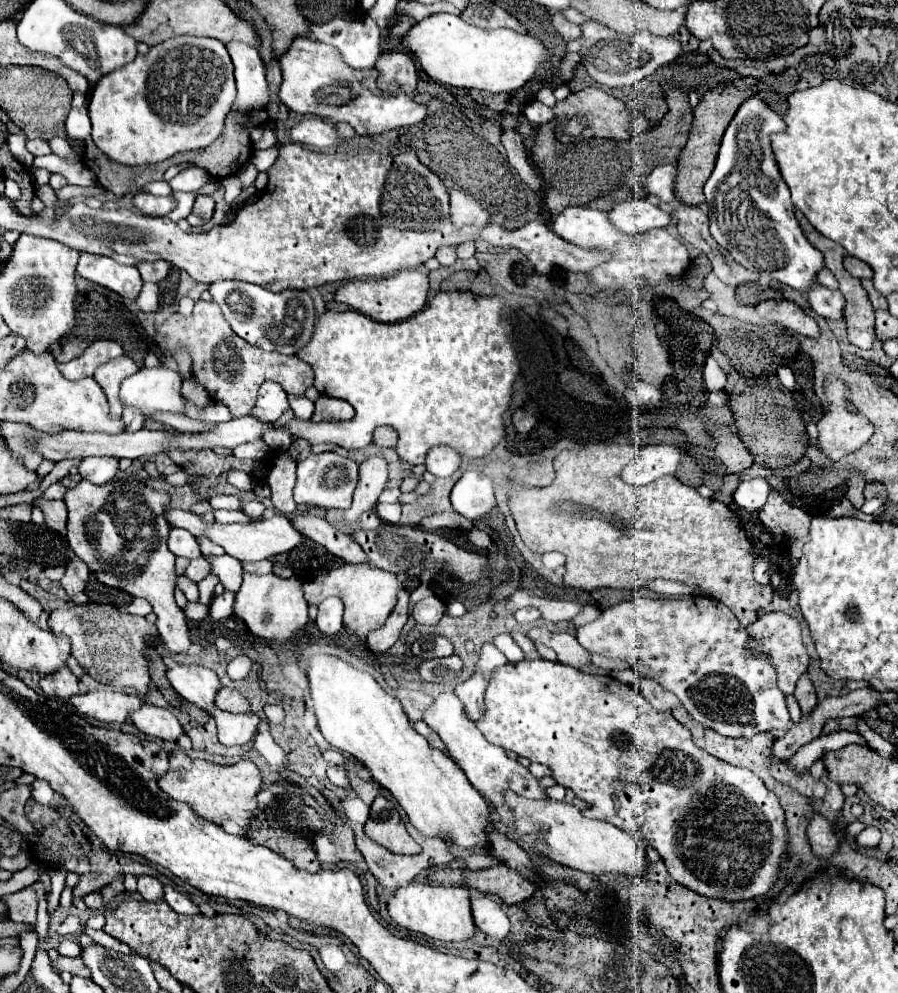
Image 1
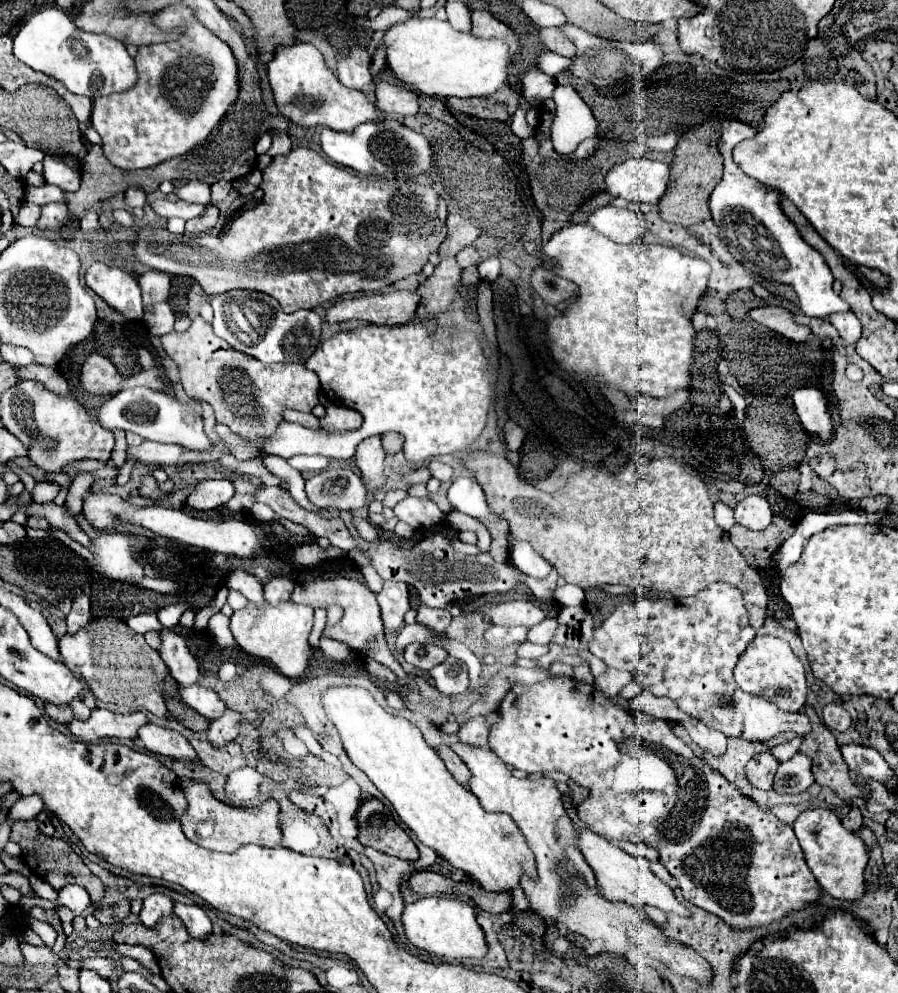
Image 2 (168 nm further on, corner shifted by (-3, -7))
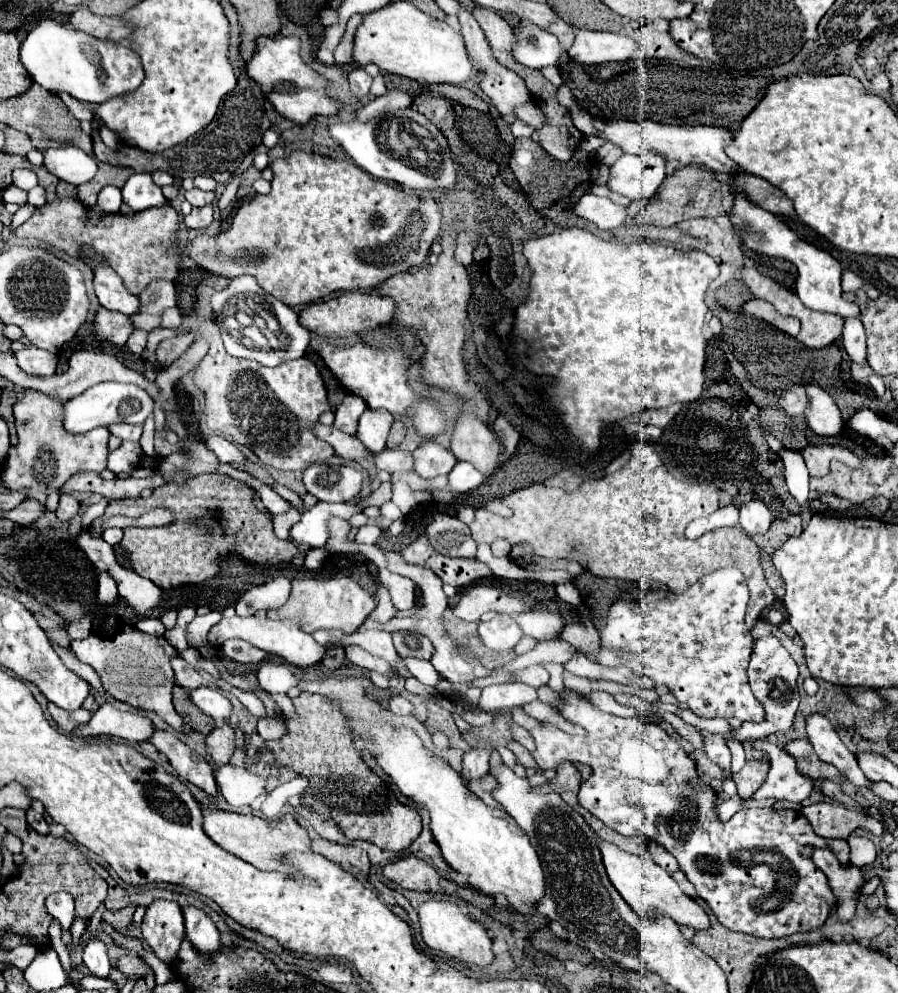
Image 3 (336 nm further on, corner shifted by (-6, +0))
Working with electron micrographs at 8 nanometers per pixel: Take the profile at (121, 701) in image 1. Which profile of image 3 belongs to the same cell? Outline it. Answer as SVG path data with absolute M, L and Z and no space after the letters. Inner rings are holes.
M104 703L102 707L98 707L98 711L94 711L88 723L74 729L74 735L78 737L108 735L126 741L146 741L152 735L152 731L154 725L146 715L120 711L114 705Z

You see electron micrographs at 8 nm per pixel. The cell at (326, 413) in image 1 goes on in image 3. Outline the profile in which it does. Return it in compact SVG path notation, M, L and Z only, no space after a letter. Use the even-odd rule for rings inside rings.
M346 395L344 401L338 405L338 409L334 411L334 415L336 415L334 427L348 433L348 435L354 435L356 427L358 427L358 419L366 411L366 407L368 405L360 397Z

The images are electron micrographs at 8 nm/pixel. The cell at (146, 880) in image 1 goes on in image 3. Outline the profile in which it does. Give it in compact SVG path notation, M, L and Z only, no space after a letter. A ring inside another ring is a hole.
M164 899L148 905L142 921L142 935L158 959L166 964L172 963L184 939L184 917L180 905Z

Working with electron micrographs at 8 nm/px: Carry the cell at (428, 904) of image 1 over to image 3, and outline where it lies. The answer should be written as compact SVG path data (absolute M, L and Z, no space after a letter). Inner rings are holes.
M446 899L424 901L418 907L418 917L420 917L422 939L430 949L442 951L464 963L474 963L480 967L492 963L494 953L492 953L492 939L488 937L488 931L484 927L480 927L474 919L470 919L466 913L462 913L458 903L446 901Z

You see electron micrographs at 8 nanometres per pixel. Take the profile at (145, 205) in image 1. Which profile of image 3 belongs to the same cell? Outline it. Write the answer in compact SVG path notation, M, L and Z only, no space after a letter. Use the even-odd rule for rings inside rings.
M190 189L184 193L184 199L192 205L192 207L204 207L208 203L216 201L216 191L200 191L200 189Z

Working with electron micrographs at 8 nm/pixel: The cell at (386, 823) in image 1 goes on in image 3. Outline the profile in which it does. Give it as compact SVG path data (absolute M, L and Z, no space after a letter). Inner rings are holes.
M300 693L292 703L294 703L300 717L298 719L284 719L288 733L278 741L266 741L266 745L276 755L276 761L280 765L290 767L296 773L310 777L310 787L306 789L302 803L306 807L314 809L316 813L334 819L344 829L344 835L348 839L364 839L364 841L370 841L370 843L374 843L382 849L388 849L388 851L408 849L412 845L412 841L422 831L420 815L418 815L418 811L398 803L398 799L388 789L388 785L378 775L374 775L366 767L366 763L360 759L360 753L356 751L356 747L352 743L354 735L346 723L346 717L340 713L338 705L328 701L326 697L310 695L310 693Z

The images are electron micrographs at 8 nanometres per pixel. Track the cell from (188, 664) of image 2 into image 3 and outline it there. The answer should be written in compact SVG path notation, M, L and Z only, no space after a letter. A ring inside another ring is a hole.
M176 653L172 657L172 669L174 669L174 675L176 675L176 683L182 685L184 689L196 689L196 687L204 685L202 675L194 667L190 667L180 653Z

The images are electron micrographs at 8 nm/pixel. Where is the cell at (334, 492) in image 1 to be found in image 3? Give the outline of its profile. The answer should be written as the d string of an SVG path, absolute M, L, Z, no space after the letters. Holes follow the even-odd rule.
M314 463L304 471L304 487L320 501L354 501L362 489L362 473L350 465Z

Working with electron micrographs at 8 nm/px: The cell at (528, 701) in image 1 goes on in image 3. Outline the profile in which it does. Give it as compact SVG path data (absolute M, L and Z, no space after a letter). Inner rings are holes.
M574 693L560 697L558 713L566 721L580 725L586 735L580 737L564 733L548 721L532 727L530 735L536 743L536 751L532 751L532 757L536 761L536 767L540 771L546 771L566 761L570 761L572 765L590 765L592 777L580 787L580 805L620 835L642 835L650 841L656 839L660 845L664 845L664 849L676 857L688 881L696 887L698 897L706 901L706 905L714 911L714 915L724 927L728 927L730 931L772 939L794 935L798 931L812 931L824 925L834 905L834 895L828 887L826 875L818 867L814 867L810 855L814 853L814 847L834 847L840 861L848 863L850 847L844 839L818 837L800 811L746 807L730 821L720 821L716 811L716 791L712 791L712 787L700 779L694 759L660 725L644 723L640 719L622 719L604 713L596 705L592 705L588 697Z

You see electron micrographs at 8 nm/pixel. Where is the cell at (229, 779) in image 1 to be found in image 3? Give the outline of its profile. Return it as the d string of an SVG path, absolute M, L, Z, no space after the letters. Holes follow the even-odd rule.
M202 807L202 829L204 833L222 849L230 851L232 855L252 863L258 869L278 869L278 871L288 871L278 863L278 855L290 853L294 849L298 851L310 851L310 839L306 831L296 823L292 815L284 815L278 821L268 821L258 815L242 815L242 813L228 813L220 811L216 807Z

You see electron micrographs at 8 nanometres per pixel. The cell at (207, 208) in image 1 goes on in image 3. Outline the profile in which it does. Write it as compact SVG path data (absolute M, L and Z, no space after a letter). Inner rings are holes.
M212 205L194 207L192 213L188 217L184 217L184 223L186 223L188 229L206 229L212 223L212 215L214 215Z

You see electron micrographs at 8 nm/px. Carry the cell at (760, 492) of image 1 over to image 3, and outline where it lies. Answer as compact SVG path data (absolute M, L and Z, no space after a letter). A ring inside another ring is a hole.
M752 499L740 507L740 527L748 535L760 535L770 529L772 513L764 501Z

